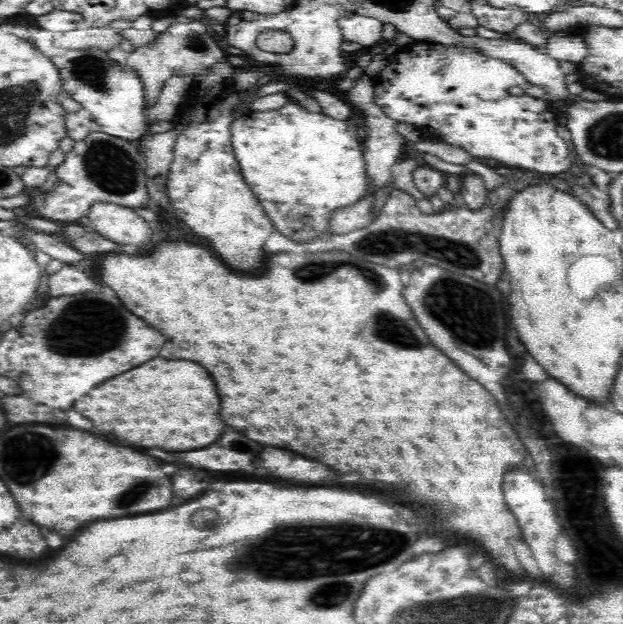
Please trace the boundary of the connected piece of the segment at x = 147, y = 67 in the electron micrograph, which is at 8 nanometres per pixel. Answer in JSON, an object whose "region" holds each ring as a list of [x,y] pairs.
{"region":[[[175,16],[176,21],[172,22],[166,31],[158,33],[156,40],[152,44],[146,46],[136,46],[134,50],[128,54],[126,67],[128,70],[133,70],[144,84],[145,101],[148,107],[153,105],[160,92],[164,89],[165,83],[172,76],[191,76],[194,79],[198,74],[203,74],[207,68],[214,66],[216,62],[226,60],[226,52],[220,47],[220,40],[217,40],[214,30],[210,30],[212,22],[207,19],[193,20],[184,18],[184,16]]]}

